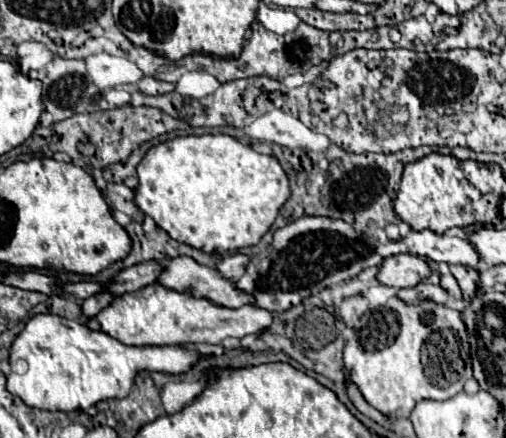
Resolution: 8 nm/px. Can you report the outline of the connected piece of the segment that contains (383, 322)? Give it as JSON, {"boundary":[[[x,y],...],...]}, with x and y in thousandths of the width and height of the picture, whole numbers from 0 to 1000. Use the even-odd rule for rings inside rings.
{"boundary":[[[773,678],[753,705],[741,705],[725,737],[702,756],[702,769],[682,788],[682,842],[694,856],[694,870],[709,884],[721,916],[769,952],[808,952],[820,920],[832,911],[887,911],[915,893],[919,870],[931,861],[931,815],[927,815],[927,765],[911,728],[911,715],[864,696],[856,687],[832,687],[828,696],[808,696],[789,678]],[[840,774],[891,774],[895,792],[895,838],[907,852],[907,865],[887,884],[856,879],[836,847],[832,792]]]}

